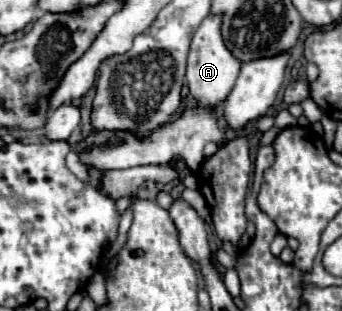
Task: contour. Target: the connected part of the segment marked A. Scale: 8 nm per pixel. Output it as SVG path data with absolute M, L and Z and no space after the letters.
M205 16L205 20L199 24L191 38L191 48L189 48L189 60L187 60L187 86L189 92L195 96L195 100L203 106L219 106L227 94L231 92L237 74L239 74L241 62L225 48L225 42L221 40L221 16Z

